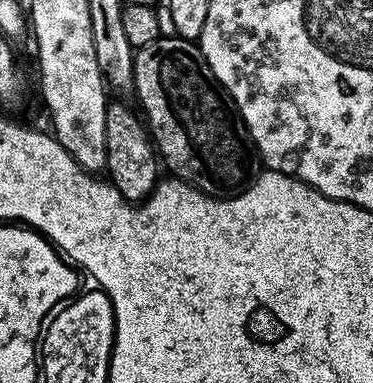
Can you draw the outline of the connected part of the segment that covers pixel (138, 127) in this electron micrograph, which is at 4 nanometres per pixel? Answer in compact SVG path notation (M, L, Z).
M122 99L114 100L111 100L106 107L106 167L104 173L109 184L114 185L116 191L120 191L120 195L124 195L126 201L141 203L153 193L154 186L160 180L156 146L143 118L136 112L135 106L125 105L122 102L125 100Z

